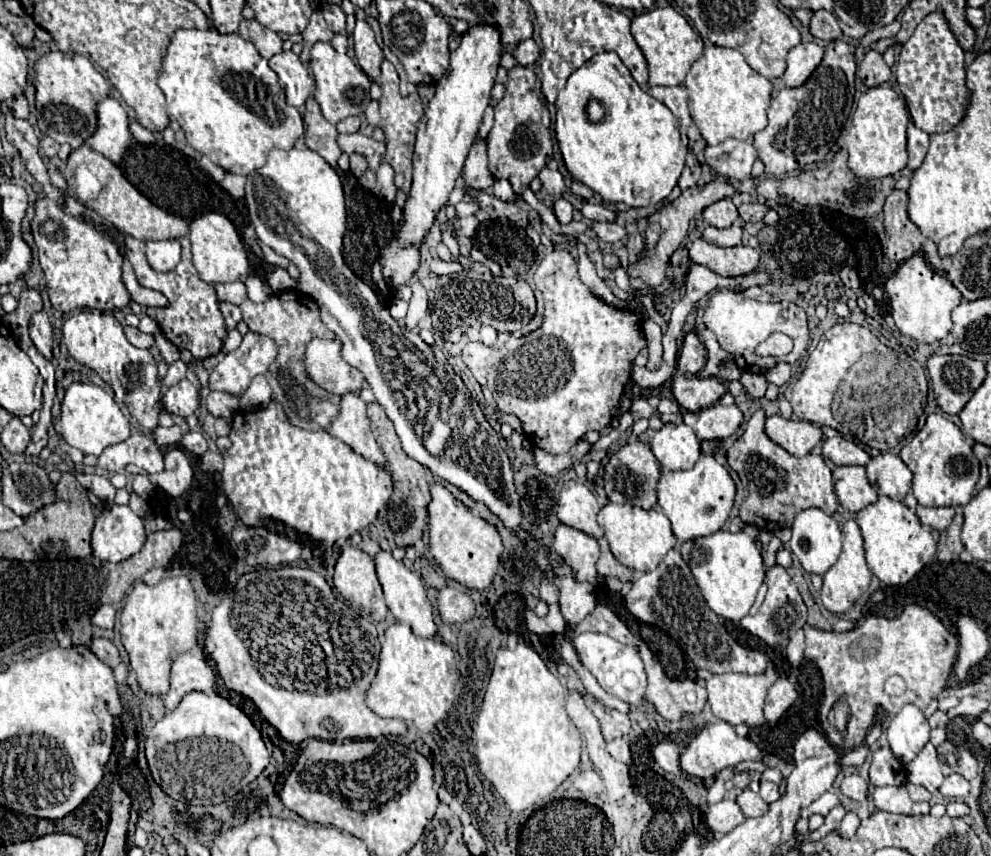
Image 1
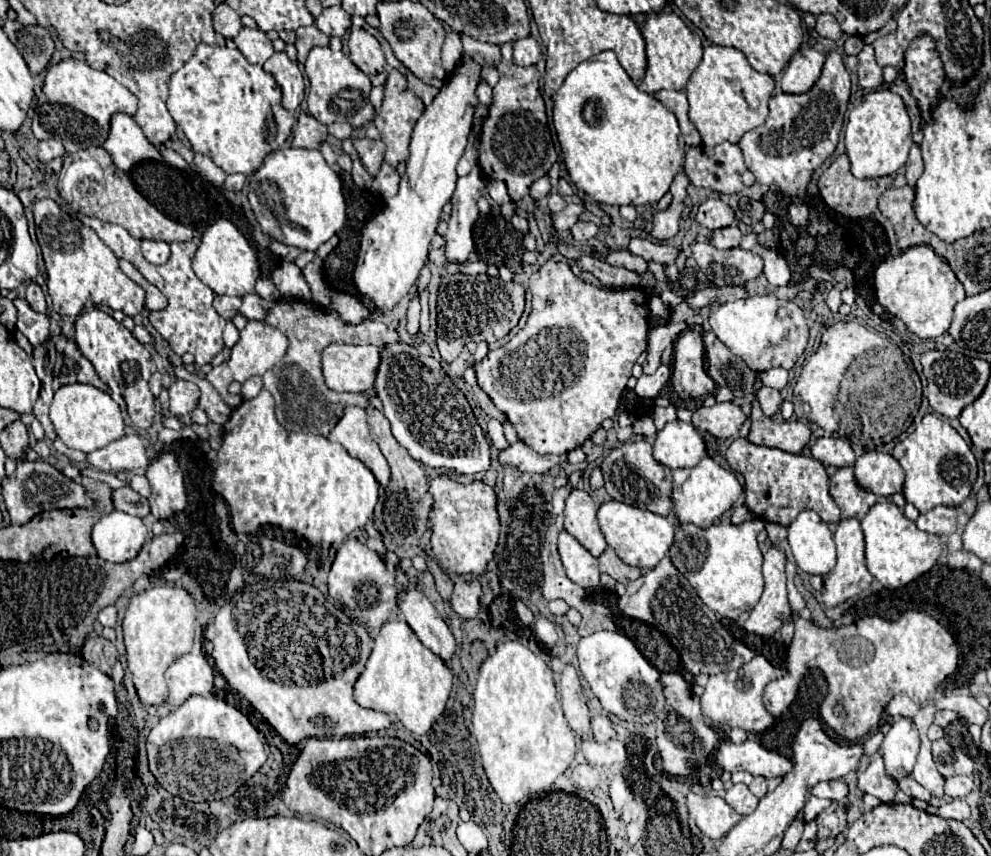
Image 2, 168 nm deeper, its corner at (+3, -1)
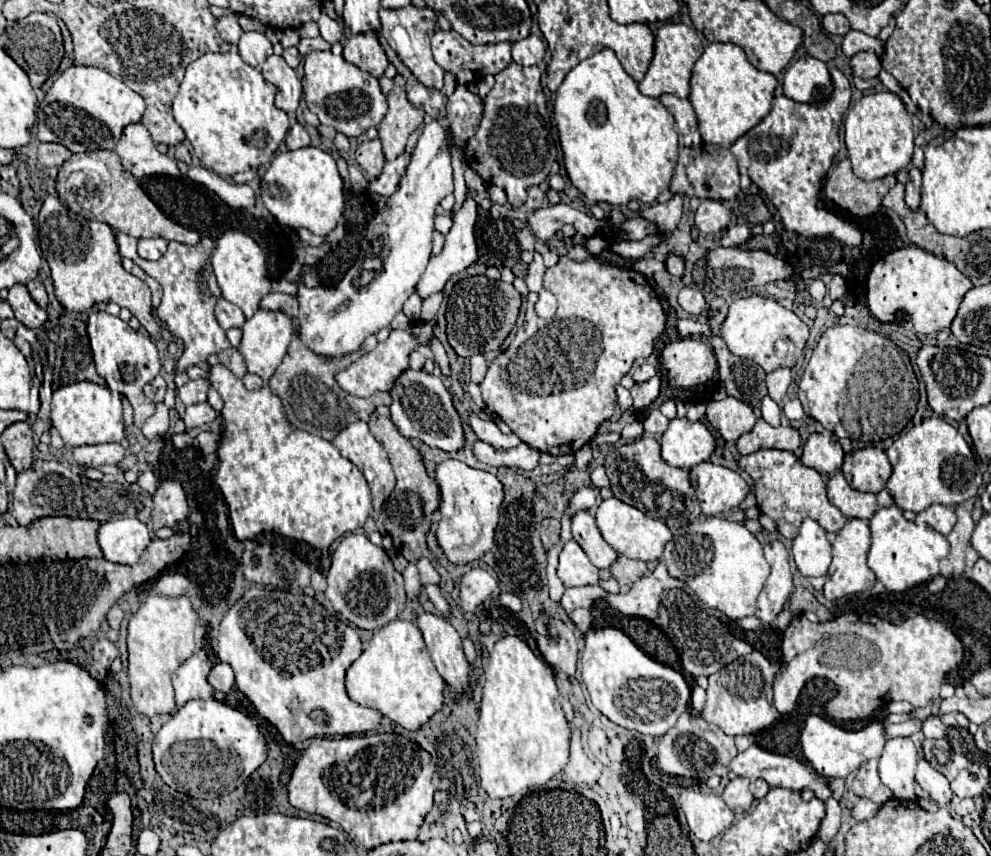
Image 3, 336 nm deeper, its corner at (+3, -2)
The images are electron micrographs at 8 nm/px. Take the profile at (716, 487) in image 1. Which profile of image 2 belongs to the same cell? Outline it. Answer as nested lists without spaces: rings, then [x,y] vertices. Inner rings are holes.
[[[703,457],[697,467],[691,469],[675,469],[673,471],[673,511],[677,515],[679,525],[693,523],[701,529],[711,527],[725,511],[733,507],[741,493],[741,485],[731,471],[725,471],[711,457]]]

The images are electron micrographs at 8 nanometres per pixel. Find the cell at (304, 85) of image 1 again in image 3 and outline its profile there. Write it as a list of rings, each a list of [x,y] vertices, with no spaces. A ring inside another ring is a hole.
[[[269,56],[267,62],[261,68],[265,80],[269,80],[271,84],[275,84],[277,94],[281,98],[275,98],[275,106],[285,110],[287,114],[295,112],[301,100],[301,80],[297,78],[295,70],[287,66],[287,62],[283,60],[283,56]]]

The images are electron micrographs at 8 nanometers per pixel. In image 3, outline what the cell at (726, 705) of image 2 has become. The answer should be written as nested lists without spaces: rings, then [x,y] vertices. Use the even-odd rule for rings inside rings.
[[[753,650],[745,660],[741,660],[741,666],[735,672],[729,668],[721,668],[719,672],[709,676],[709,688],[707,688],[707,702],[701,712],[701,718],[717,724],[725,734],[739,736],[739,734],[753,734],[767,726],[771,726],[779,712],[773,706],[773,678],[775,678],[775,666],[769,664],[769,660]]]

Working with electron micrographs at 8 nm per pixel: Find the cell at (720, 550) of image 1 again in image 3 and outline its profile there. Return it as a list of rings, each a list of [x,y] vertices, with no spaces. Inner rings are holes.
[[[707,516],[679,528],[665,546],[663,562],[667,564],[669,574],[685,582],[703,604],[727,614],[731,620],[755,614],[757,596],[769,574],[759,540],[745,526],[719,516]]]

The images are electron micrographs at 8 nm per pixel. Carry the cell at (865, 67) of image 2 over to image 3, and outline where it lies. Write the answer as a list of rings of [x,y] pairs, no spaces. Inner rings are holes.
[[[857,52],[855,56],[849,58],[849,66],[853,70],[853,76],[869,80],[873,76],[879,76],[881,60],[873,52]]]

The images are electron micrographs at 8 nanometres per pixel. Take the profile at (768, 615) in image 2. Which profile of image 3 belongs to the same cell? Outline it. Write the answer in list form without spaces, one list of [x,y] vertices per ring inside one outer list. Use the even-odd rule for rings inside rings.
[[[773,540],[765,546],[765,558],[771,564],[771,574],[759,594],[757,600],[757,612],[765,624],[769,624],[785,606],[789,600],[789,594],[793,592],[793,574],[789,570],[789,554],[783,542]]]

